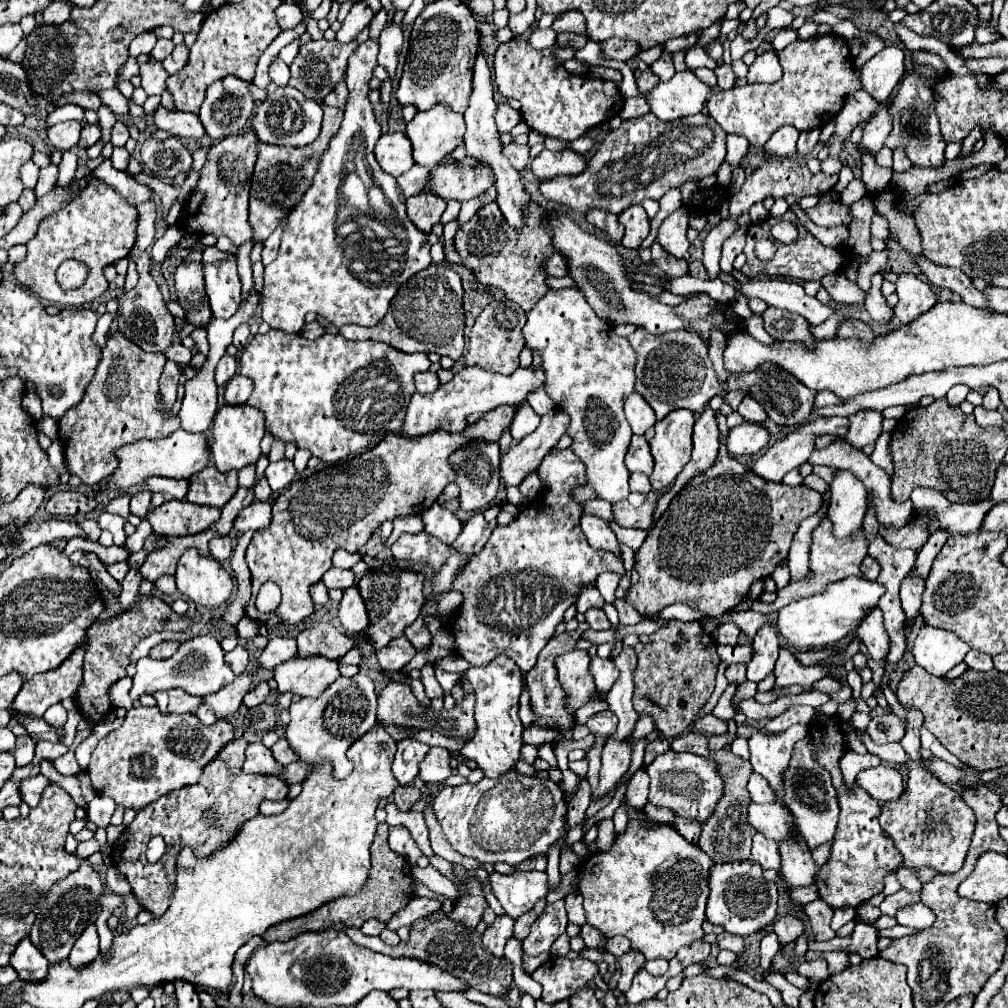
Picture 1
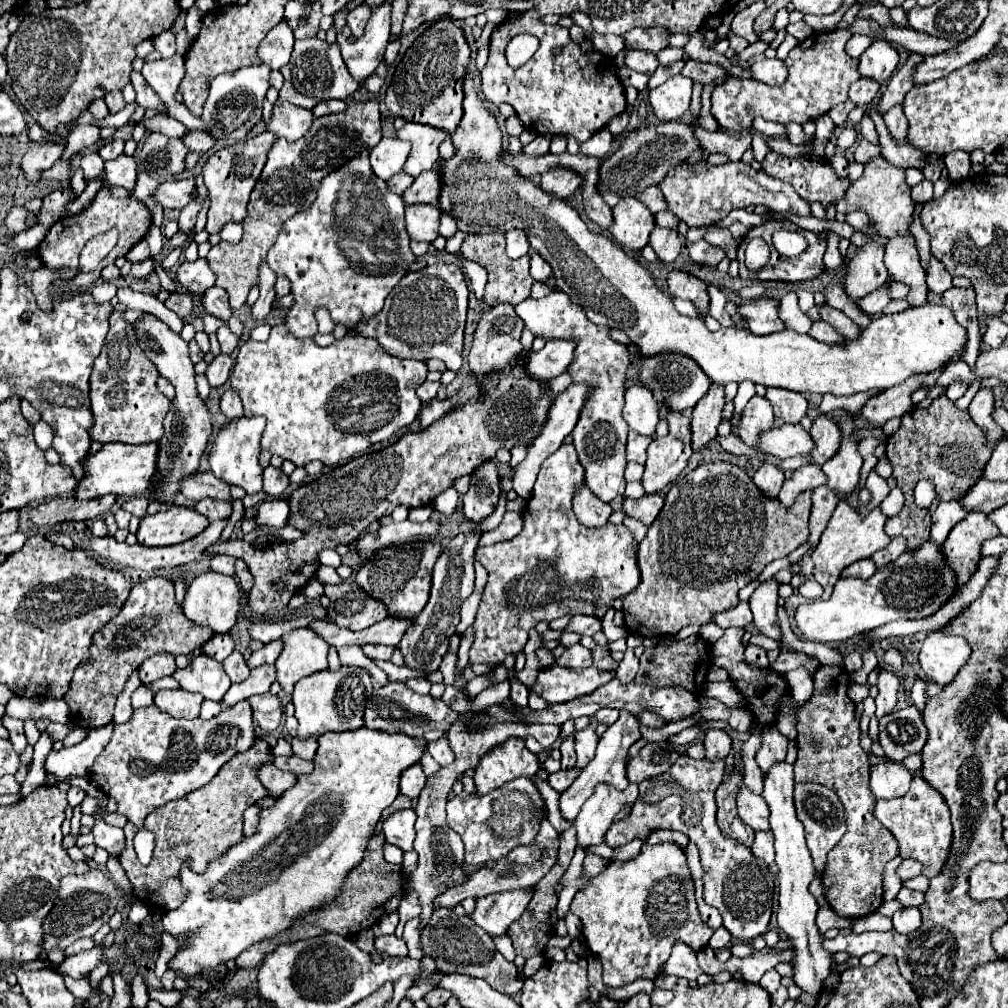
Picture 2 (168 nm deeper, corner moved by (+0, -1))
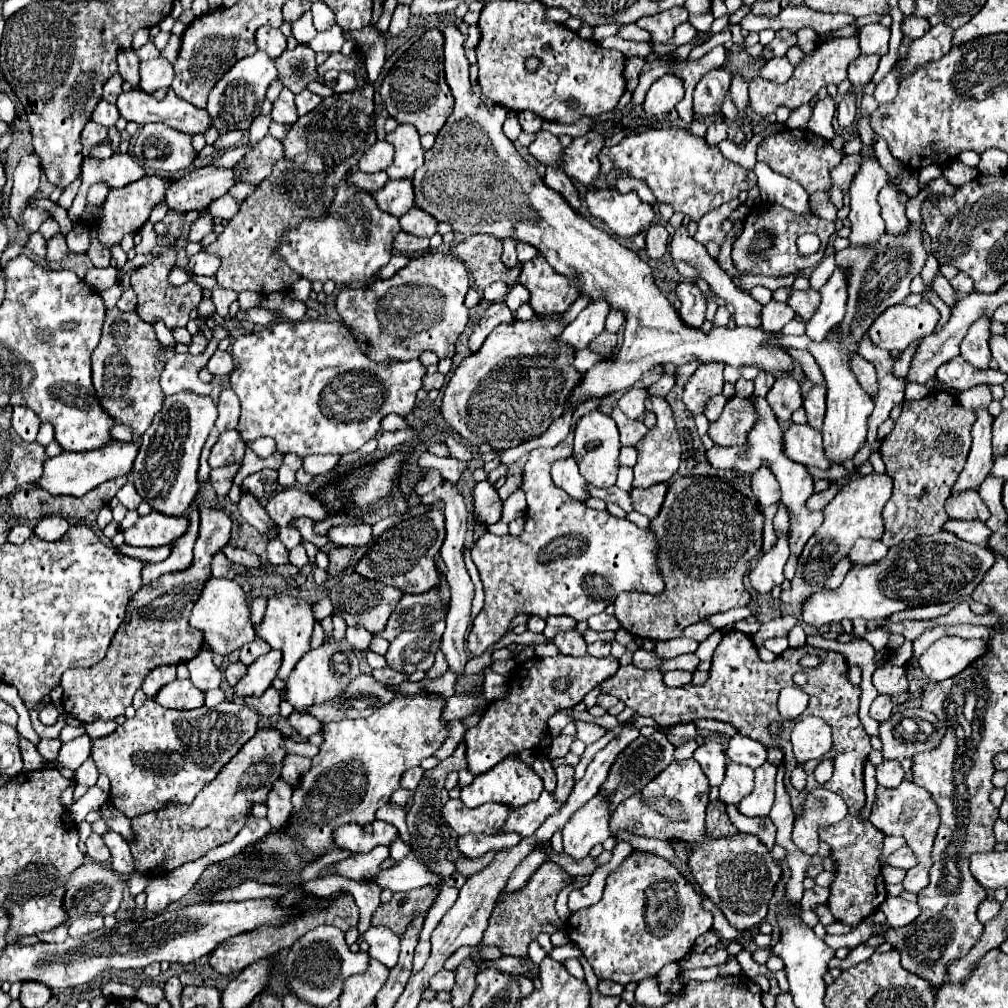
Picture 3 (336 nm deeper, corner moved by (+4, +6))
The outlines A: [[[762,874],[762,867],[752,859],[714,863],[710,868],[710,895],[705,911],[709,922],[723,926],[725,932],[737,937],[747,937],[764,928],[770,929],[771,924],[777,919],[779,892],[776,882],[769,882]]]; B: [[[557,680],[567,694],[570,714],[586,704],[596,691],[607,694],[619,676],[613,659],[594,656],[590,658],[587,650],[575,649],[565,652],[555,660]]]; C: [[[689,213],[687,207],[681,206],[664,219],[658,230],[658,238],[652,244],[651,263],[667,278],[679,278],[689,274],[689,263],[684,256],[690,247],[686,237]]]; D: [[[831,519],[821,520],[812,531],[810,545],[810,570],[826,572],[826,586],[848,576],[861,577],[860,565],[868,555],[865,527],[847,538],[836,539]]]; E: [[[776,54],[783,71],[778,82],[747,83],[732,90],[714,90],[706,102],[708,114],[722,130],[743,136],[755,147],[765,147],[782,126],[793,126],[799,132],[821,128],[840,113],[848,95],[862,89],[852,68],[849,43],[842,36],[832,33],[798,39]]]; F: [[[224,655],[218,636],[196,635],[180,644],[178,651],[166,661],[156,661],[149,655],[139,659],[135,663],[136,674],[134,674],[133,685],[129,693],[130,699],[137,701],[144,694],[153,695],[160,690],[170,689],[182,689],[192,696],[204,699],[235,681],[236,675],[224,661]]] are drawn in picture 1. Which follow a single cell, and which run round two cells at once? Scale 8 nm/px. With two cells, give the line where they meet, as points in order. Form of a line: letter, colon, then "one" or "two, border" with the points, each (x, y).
A: one
B: two, border (591, 658), (589, 669), (597, 690)
C: two, border (656, 241), (673, 257), (682, 259)
D: one
E: one
F: one

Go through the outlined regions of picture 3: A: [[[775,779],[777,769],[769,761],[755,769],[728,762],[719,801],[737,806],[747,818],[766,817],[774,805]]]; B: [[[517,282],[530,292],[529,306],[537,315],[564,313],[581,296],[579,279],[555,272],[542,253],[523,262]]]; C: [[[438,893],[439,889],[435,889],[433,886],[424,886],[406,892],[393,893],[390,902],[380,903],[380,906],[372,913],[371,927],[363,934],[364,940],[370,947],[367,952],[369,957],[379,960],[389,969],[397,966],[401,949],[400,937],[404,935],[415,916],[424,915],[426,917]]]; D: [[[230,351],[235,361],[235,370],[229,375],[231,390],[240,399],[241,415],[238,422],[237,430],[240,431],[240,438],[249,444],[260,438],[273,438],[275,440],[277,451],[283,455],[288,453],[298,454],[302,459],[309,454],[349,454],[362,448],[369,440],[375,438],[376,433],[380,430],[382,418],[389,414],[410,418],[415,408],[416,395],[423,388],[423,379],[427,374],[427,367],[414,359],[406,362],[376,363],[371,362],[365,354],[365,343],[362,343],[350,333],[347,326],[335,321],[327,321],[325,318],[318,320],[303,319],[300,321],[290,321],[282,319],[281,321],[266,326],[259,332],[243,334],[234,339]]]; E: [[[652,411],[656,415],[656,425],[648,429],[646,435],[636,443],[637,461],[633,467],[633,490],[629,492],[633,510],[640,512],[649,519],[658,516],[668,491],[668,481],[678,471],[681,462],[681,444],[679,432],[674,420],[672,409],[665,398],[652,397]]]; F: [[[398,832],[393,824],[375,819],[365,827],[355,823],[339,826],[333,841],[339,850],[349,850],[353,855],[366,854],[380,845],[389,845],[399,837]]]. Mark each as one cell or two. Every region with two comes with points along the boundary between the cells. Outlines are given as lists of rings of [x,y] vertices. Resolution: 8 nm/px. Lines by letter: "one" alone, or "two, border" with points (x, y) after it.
A: two, border (755, 769), (753, 787), (737, 805)
B: one
C: two, border (371, 926), (383, 925), (391, 929), (399, 937)
D: one
E: two, border (667, 483), (653, 483), (647, 487), (633, 488)
F: one

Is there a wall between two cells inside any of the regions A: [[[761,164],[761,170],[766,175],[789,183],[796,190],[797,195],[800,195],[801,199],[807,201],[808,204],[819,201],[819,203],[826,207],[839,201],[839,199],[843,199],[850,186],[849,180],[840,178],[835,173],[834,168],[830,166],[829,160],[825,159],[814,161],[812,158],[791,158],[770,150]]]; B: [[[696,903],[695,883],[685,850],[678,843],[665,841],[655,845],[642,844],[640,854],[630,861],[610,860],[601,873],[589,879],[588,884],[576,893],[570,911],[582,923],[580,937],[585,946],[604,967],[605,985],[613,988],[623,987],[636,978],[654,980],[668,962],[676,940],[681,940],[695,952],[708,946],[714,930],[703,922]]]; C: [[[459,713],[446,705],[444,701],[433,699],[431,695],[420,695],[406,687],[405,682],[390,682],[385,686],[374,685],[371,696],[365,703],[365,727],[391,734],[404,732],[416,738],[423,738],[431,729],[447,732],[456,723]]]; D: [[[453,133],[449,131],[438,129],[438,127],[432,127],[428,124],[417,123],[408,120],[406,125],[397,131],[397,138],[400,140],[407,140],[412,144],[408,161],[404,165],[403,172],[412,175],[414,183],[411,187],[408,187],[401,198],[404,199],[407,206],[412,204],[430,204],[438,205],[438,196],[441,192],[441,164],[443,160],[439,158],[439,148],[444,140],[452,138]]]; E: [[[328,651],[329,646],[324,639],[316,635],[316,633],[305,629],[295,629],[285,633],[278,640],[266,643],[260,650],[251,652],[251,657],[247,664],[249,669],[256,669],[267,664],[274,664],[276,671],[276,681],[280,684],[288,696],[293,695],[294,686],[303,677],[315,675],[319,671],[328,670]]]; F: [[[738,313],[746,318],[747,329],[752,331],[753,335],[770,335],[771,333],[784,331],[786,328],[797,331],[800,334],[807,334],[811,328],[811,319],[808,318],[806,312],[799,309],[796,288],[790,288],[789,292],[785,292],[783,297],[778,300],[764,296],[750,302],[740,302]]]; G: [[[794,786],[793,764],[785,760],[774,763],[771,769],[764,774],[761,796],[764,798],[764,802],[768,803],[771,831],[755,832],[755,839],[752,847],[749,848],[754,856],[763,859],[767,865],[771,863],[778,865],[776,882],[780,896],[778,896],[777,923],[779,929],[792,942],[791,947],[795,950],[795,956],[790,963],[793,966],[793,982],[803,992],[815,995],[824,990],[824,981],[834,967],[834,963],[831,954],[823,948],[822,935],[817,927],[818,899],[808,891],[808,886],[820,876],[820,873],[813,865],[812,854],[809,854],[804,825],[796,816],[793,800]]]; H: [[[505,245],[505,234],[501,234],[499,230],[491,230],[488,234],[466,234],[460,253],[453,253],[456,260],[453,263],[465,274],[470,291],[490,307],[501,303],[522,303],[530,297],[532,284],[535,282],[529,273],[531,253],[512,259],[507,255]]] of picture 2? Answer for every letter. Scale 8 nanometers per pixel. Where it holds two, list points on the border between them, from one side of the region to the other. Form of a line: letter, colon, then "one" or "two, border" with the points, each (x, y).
A: one
B: one
C: one
D: two, border (439, 158), (431, 169), (424, 170), (415, 178)
E: two, border (281, 637), (282, 650), (275, 659), (274, 664)
F: two, border (778, 299), (778, 316), (786, 327)
G: two, border (771, 829), (773, 846), (775, 862)
H: two, border (459, 253), (485, 268), (487, 277), (483, 298)

